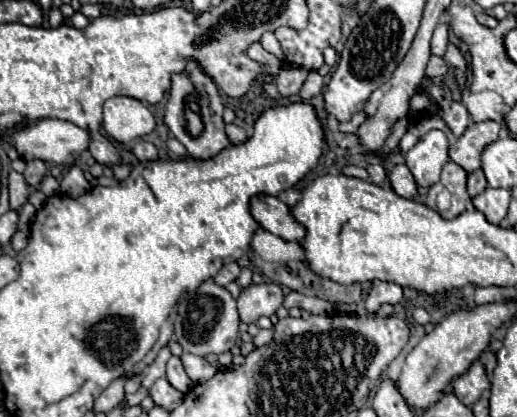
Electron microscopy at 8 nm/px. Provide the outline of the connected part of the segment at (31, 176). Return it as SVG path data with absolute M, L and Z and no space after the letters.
M34 159L34 161L28 161L28 163L26 163L24 177L26 177L26 181L28 181L28 185L30 185L30 187L38 189L40 181L44 179L44 175L46 175L46 163L44 163L44 161Z

